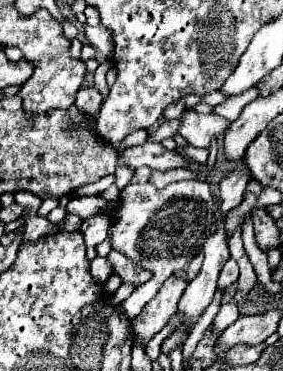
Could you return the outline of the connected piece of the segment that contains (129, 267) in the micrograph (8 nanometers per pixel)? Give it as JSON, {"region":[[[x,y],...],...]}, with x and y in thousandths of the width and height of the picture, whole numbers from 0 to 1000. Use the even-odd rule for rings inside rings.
{"region":[[[389,674],[382,685],[382,706],[403,717],[403,739],[431,744],[431,760],[459,760],[473,771],[495,771],[509,760],[523,760],[537,749],[530,728],[509,728],[502,717],[488,717],[481,706],[466,706],[445,685],[417,679],[417,674]]]}

